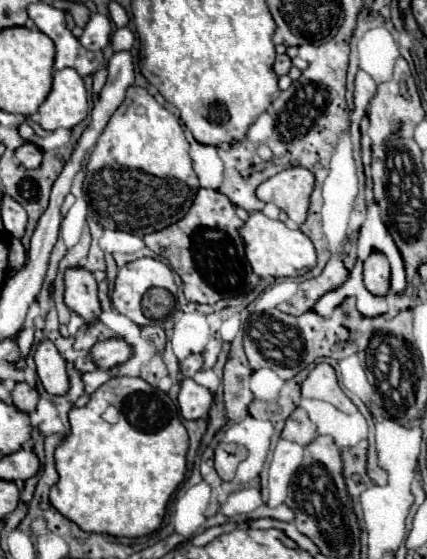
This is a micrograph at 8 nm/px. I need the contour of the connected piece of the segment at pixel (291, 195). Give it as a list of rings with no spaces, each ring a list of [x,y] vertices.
[[[288,168],[258,186],[258,198],[282,208],[298,226],[306,222],[310,194],[314,190],[314,174],[306,168]]]

